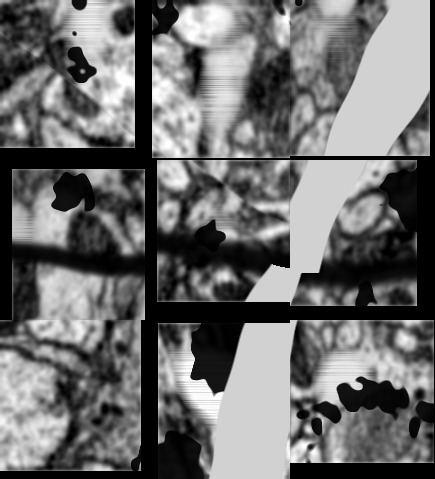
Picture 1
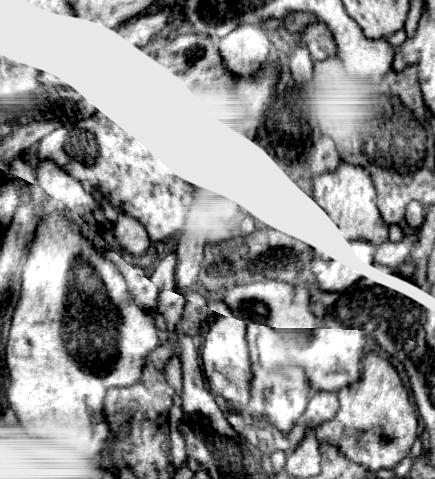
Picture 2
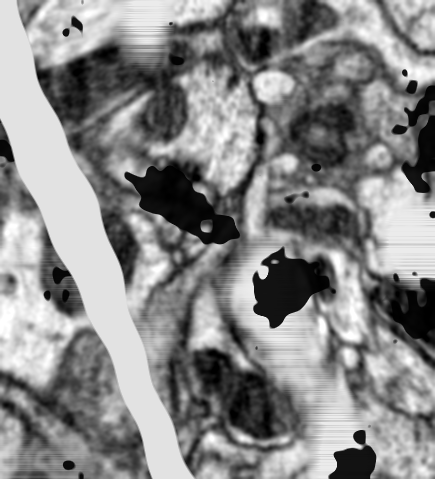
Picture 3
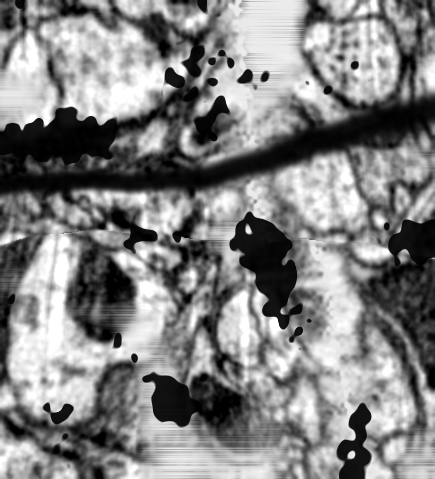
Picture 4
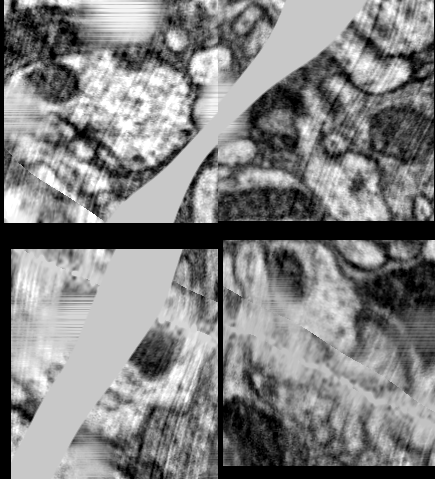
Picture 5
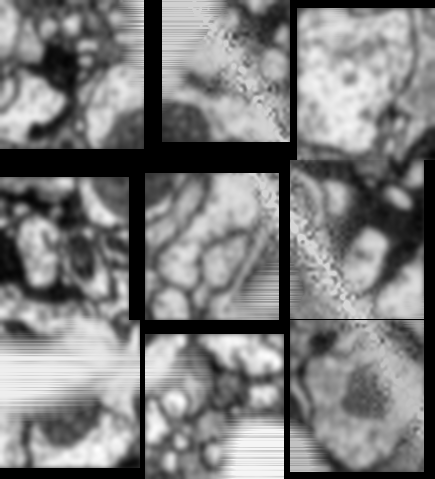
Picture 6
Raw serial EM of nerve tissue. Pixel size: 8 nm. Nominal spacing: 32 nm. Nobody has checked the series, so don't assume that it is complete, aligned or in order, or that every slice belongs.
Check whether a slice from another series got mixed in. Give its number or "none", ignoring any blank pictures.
6

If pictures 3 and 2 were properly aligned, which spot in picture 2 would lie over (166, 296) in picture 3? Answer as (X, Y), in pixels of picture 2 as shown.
(160, 362)

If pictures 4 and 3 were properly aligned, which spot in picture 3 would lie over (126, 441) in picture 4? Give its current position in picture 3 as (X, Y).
(80, 416)

